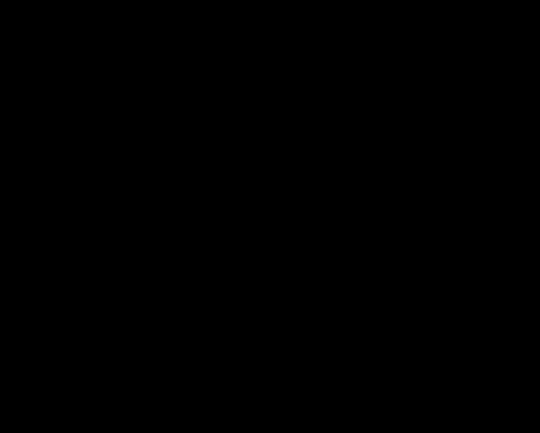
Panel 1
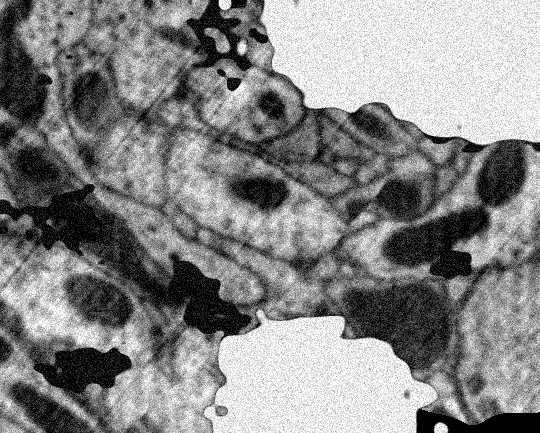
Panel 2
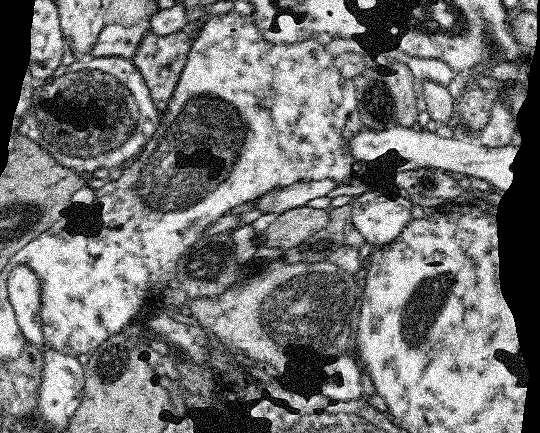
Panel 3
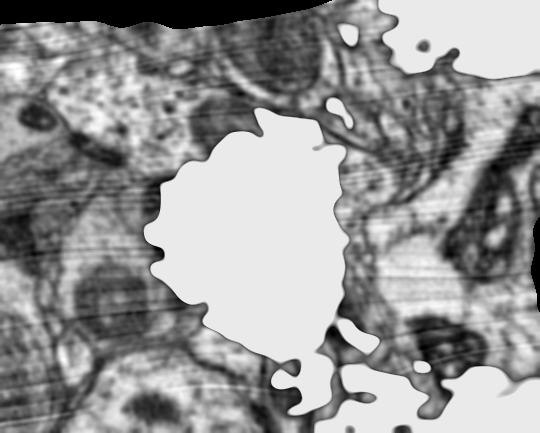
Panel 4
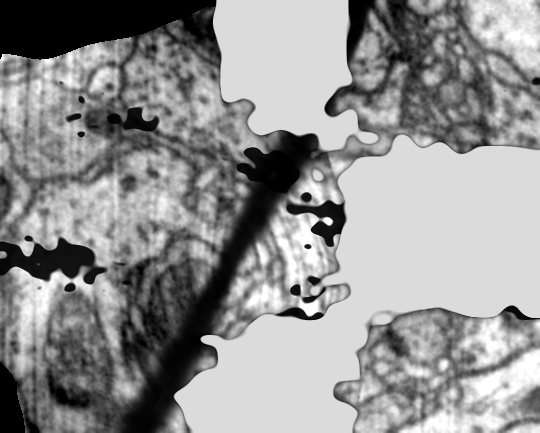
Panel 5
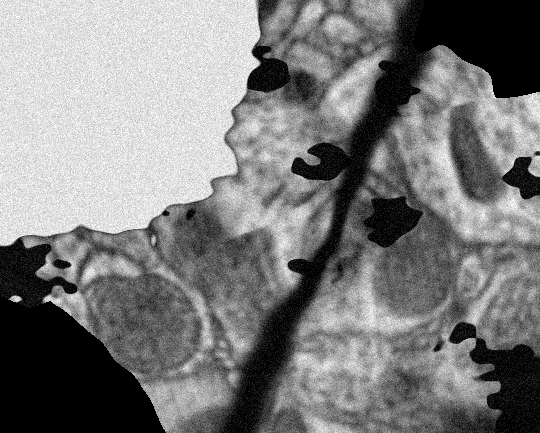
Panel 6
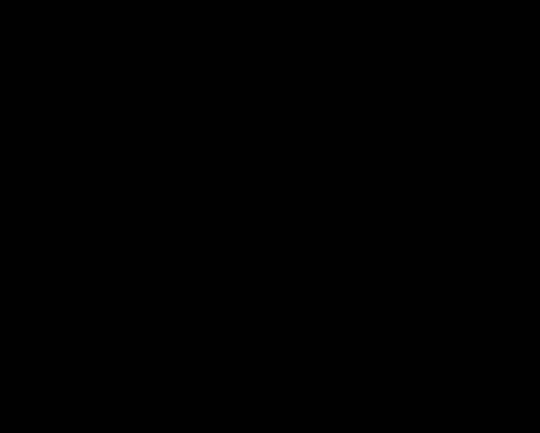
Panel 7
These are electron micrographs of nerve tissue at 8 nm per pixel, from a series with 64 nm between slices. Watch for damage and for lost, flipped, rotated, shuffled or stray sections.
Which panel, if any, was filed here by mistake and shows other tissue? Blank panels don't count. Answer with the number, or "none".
2

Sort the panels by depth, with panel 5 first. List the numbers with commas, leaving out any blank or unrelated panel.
5, 6, 3, 4

